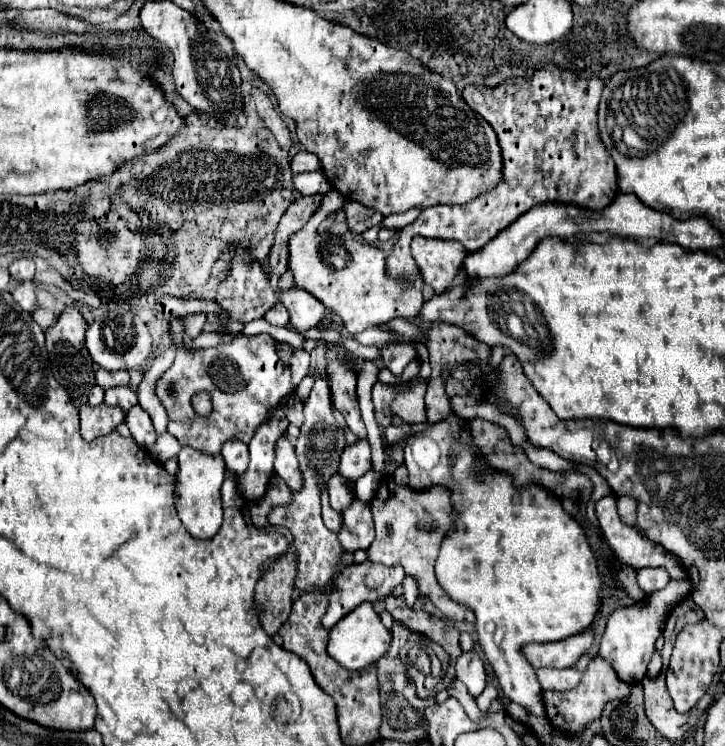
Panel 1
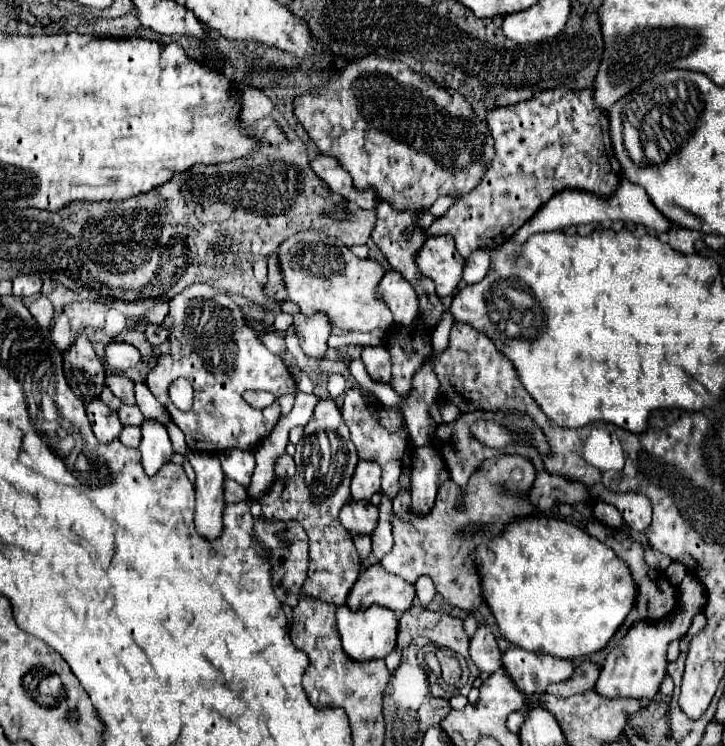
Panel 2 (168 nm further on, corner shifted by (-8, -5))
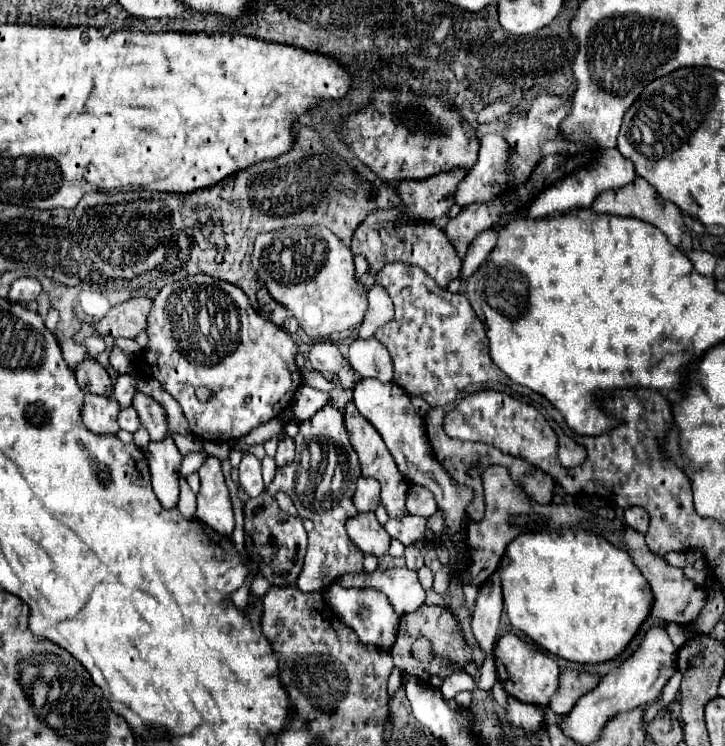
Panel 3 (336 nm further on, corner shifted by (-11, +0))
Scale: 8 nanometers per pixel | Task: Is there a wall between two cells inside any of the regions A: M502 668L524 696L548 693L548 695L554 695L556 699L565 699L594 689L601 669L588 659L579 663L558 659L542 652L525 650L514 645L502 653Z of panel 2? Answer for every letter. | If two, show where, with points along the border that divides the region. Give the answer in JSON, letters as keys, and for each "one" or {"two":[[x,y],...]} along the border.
{"A":{"two":[[575,662],[571,675],[563,681],[552,683],[545,690],[546,692]]}}

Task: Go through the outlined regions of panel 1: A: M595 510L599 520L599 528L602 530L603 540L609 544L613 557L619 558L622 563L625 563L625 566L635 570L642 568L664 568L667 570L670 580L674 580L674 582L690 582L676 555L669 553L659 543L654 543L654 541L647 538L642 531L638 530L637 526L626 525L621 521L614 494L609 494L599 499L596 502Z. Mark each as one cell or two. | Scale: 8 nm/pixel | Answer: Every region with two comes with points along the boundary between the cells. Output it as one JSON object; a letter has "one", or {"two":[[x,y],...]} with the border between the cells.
{"A":"one"}

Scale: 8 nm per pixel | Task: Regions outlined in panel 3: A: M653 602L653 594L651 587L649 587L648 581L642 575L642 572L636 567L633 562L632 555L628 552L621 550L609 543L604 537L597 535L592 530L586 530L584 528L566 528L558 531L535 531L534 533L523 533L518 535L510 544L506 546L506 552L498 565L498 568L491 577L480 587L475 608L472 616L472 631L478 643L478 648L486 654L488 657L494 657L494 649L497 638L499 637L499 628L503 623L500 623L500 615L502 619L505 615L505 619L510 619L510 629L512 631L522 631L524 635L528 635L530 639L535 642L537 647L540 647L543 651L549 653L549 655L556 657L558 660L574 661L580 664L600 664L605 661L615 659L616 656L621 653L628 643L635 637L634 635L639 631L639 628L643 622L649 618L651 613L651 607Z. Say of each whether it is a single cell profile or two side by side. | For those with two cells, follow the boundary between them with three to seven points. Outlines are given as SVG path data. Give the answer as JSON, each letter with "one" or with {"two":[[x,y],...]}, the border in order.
{"A":{"two":[[496,571],[502,592],[504,614]]}}

